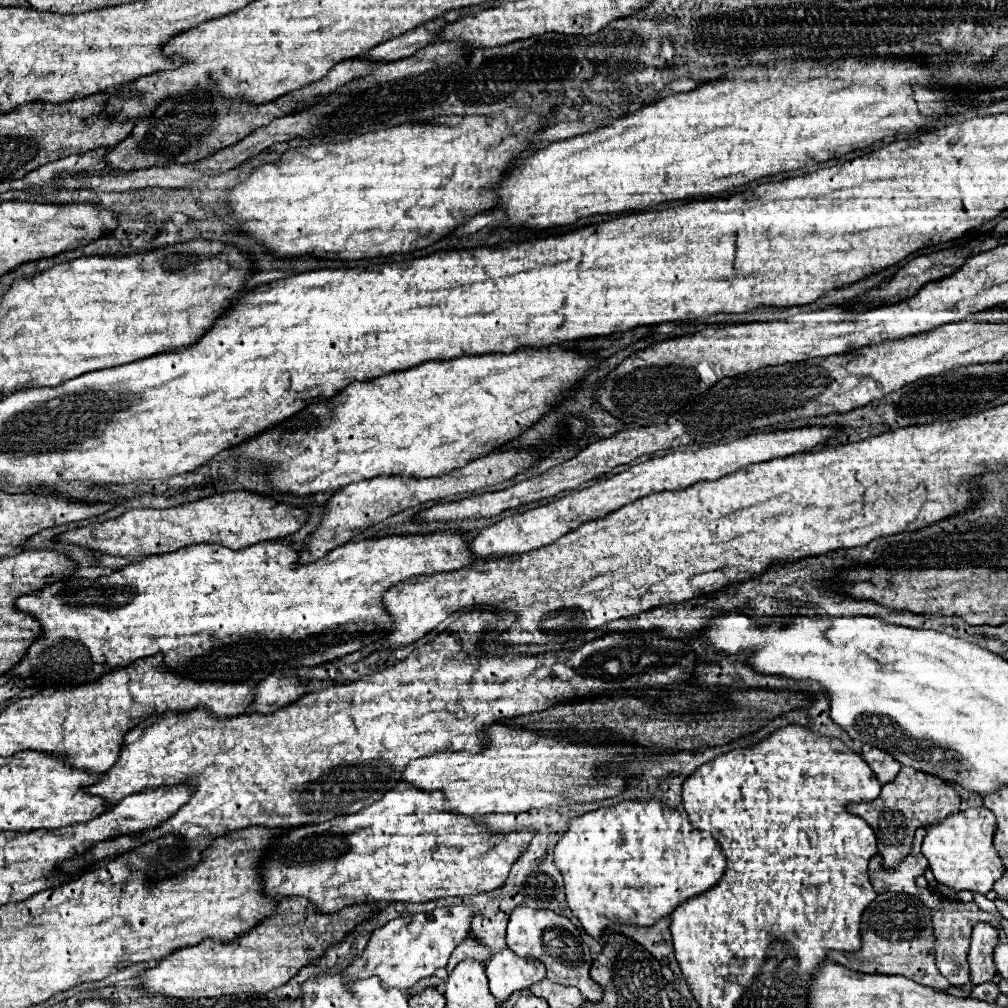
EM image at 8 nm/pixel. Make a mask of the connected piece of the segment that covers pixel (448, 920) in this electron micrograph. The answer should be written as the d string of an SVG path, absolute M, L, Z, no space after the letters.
M457 904L457 910L435 908L431 916L401 916L389 920L385 926L377 928L371 934L361 958L347 968L345 976L349 980L379 976L385 988L411 988L417 980L427 978L437 968L447 966L451 952L469 936L475 912L477 910L467 904Z

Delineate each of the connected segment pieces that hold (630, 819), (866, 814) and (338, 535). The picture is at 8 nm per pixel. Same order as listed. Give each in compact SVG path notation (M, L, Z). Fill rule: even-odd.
M657 798L625 800L609 808L599 808L567 822L567 832L555 846L555 866L565 880L567 904L589 936L599 936L613 922L651 926L673 912L683 900L715 886L725 872L721 846L689 822L685 812L663 804Z
M903 766L897 778L889 784L883 784L881 794L871 802L847 804L847 812L861 816L877 836L877 848L883 856L883 866L897 866L909 854L913 834L919 826L933 824L953 812L959 812L959 794L953 784L941 780L939 776L927 772L915 772L911 766Z
M507 450L507 452L493 452L487 456L479 456L471 462L467 462L463 468L451 470L443 476L437 478L423 478L423 480L411 480L409 476L391 476L391 478L371 478L371 480L363 480L363 482L355 482L355 484L347 484L347 488L337 490L327 504L323 506L323 518L317 526L315 532L309 534L309 540L303 544L303 548L299 550L299 562L297 564L309 564L315 562L319 558L323 558L329 550L347 544L353 536L361 534L365 528L383 522L385 518L431 502L431 500L443 500L447 496L453 494L463 494L463 492L477 492L483 490L491 484L503 482L513 478L517 472L523 472L525 468L529 468L533 464L535 456L529 452L517 452L517 450Z

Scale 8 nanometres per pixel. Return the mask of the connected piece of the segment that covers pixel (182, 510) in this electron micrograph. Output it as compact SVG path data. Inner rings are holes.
M225 492L165 510L133 508L113 520L63 532L57 536L57 542L67 542L81 548L89 548L99 554L123 558L145 558L153 554L175 552L179 548L201 542L221 544L239 550L265 540L279 540L287 534L293 534L301 528L305 520L307 514L301 508L277 504L271 498L263 498L253 492Z

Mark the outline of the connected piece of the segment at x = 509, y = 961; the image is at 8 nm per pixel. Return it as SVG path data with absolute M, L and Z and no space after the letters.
M509 948L493 954L485 966L491 994L497 1002L503 1002L517 990L525 990L531 984L545 978L545 968L539 960L521 958Z

